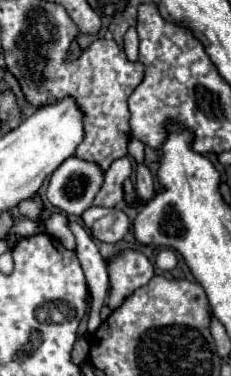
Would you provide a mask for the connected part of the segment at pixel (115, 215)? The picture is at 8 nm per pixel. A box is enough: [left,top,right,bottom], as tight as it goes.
[83,207,129,243]

